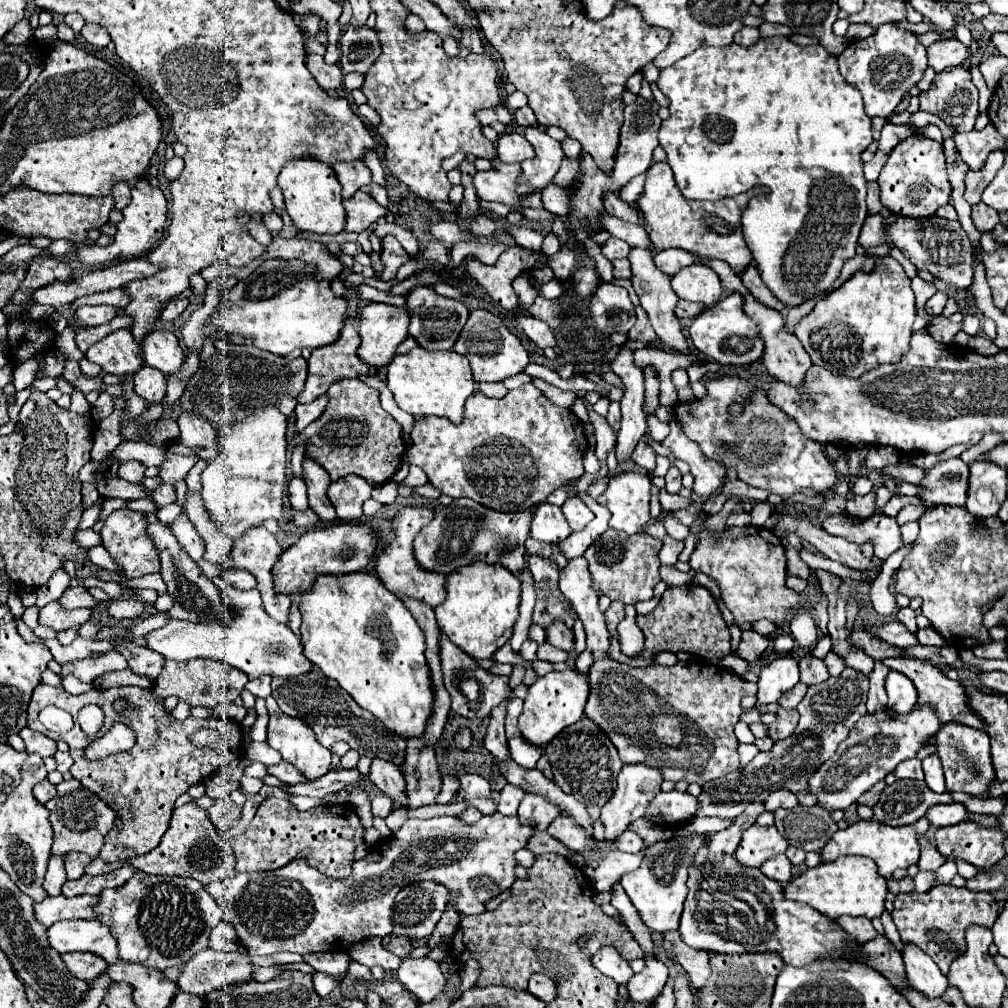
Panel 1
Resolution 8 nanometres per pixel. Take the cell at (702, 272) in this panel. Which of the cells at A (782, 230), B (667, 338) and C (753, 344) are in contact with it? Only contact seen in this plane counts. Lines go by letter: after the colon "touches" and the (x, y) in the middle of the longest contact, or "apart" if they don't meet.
A: apart
B: touches (673, 290)
C: touches (717, 302)

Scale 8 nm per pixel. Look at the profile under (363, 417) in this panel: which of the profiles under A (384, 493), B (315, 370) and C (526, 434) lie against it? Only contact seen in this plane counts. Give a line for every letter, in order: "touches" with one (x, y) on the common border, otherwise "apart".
A: touches (382, 483)
B: touches (339, 380)
C: touches (404, 454)

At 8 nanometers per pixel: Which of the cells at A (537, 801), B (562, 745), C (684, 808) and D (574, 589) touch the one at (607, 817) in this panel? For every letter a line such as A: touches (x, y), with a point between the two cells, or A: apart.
A: apart
B: touches (615, 788)
C: touches (649, 804)
D: touches (648, 766)

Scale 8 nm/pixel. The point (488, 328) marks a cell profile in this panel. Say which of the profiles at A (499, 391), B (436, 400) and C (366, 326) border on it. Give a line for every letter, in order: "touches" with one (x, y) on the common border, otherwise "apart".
A: touches (489, 381)
B: touches (468, 362)
C: apart

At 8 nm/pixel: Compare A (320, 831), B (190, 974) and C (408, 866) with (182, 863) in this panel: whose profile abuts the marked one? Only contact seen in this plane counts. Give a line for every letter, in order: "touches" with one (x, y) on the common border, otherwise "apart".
A: touches (232, 850)
B: apart
C: touches (221, 879)

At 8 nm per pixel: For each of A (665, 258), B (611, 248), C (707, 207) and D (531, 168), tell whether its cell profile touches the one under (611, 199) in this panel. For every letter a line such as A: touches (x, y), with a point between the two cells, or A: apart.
A: apart
B: apart
C: touches (639, 213)
D: apart

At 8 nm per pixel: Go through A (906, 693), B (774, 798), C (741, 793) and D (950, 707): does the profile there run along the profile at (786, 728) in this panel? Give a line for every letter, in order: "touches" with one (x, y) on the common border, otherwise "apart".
A: apart
B: apart
C: touches (794, 729)
D: apart

